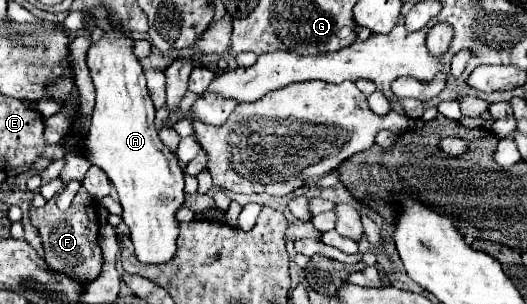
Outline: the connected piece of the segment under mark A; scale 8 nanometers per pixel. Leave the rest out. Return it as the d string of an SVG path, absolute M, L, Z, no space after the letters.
M114 27L112 33L106 33L104 39L92 43L92 47L88 49L88 67L96 85L96 107L92 113L90 137L86 139L82 151L90 159L90 163L106 171L106 175L114 183L124 207L122 219L130 227L136 257L144 263L166 263L166 259L172 259L172 255L176 253L178 223L174 215L184 203L184 173L178 165L176 155L158 139L158 131L154 127L154 107L146 91L144 71L136 55L132 53L132 37Z

